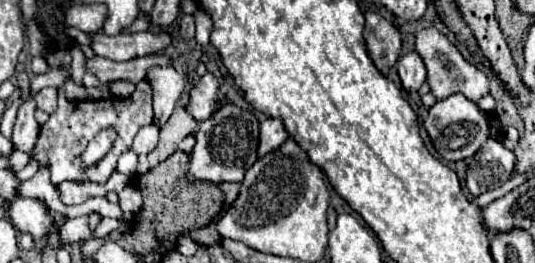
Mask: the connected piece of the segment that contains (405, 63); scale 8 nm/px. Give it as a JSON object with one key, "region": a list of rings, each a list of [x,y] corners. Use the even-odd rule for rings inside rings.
{"region":[[[416,51],[400,57],[398,75],[400,75],[402,87],[408,93],[414,93],[420,89],[420,85],[426,81],[426,67],[424,67],[424,61],[420,59],[420,55]]]}

